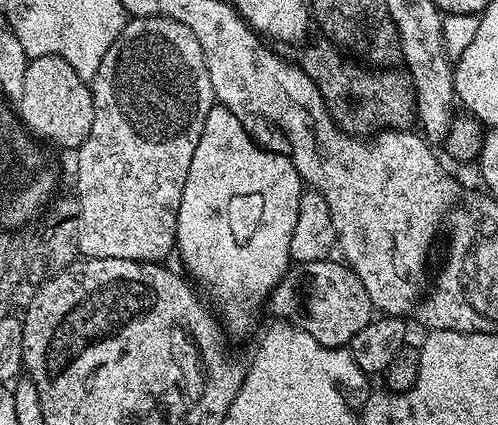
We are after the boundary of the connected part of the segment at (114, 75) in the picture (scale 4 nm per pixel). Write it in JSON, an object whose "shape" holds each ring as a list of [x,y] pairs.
{"shape":[[[132,18],[125,21],[124,30],[110,44],[106,56],[98,64],[98,72],[90,80],[92,103],[94,104],[94,124],[90,124],[90,136],[75,151],[76,158],[76,190],[80,193],[80,252],[84,258],[117,258],[118,260],[134,260],[135,262],[160,262],[168,253],[173,253],[178,228],[178,208],[182,204],[182,188],[186,188],[186,176],[190,172],[190,160],[194,160],[194,148],[198,148],[198,140],[202,140],[202,128],[206,128],[206,116],[217,105],[216,93],[210,80],[210,72],[206,68],[206,56],[202,52],[202,44],[182,24],[173,18]]]}

